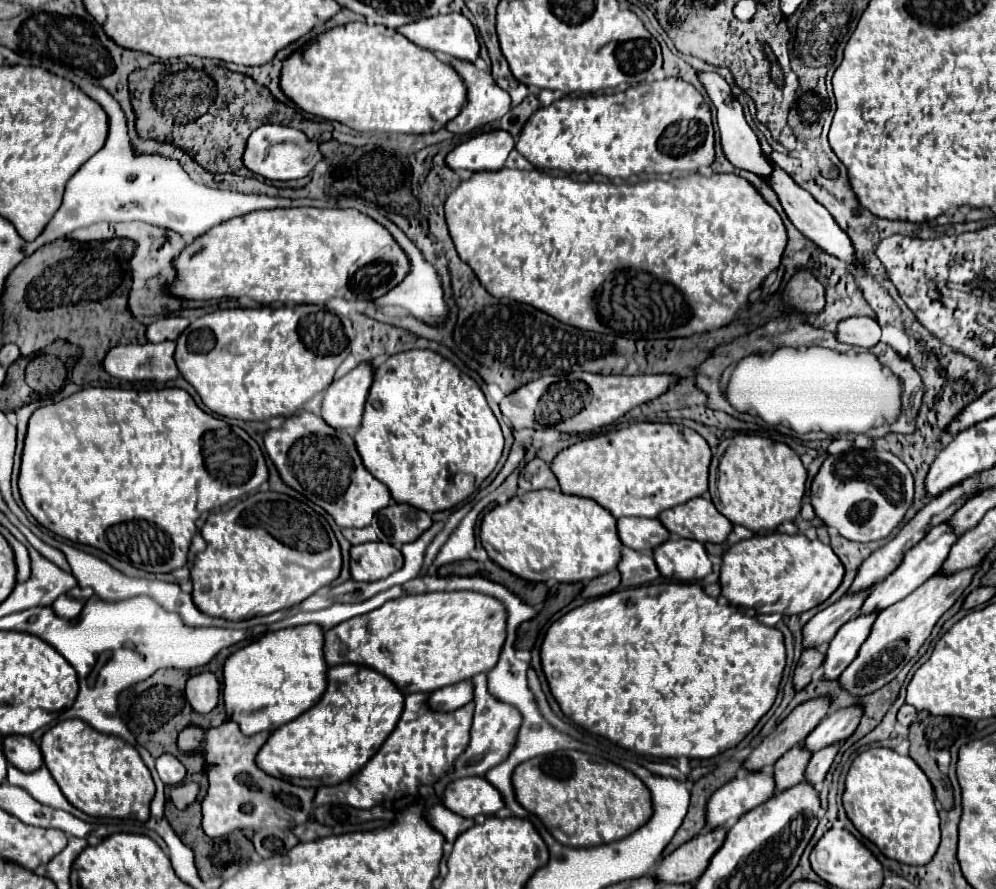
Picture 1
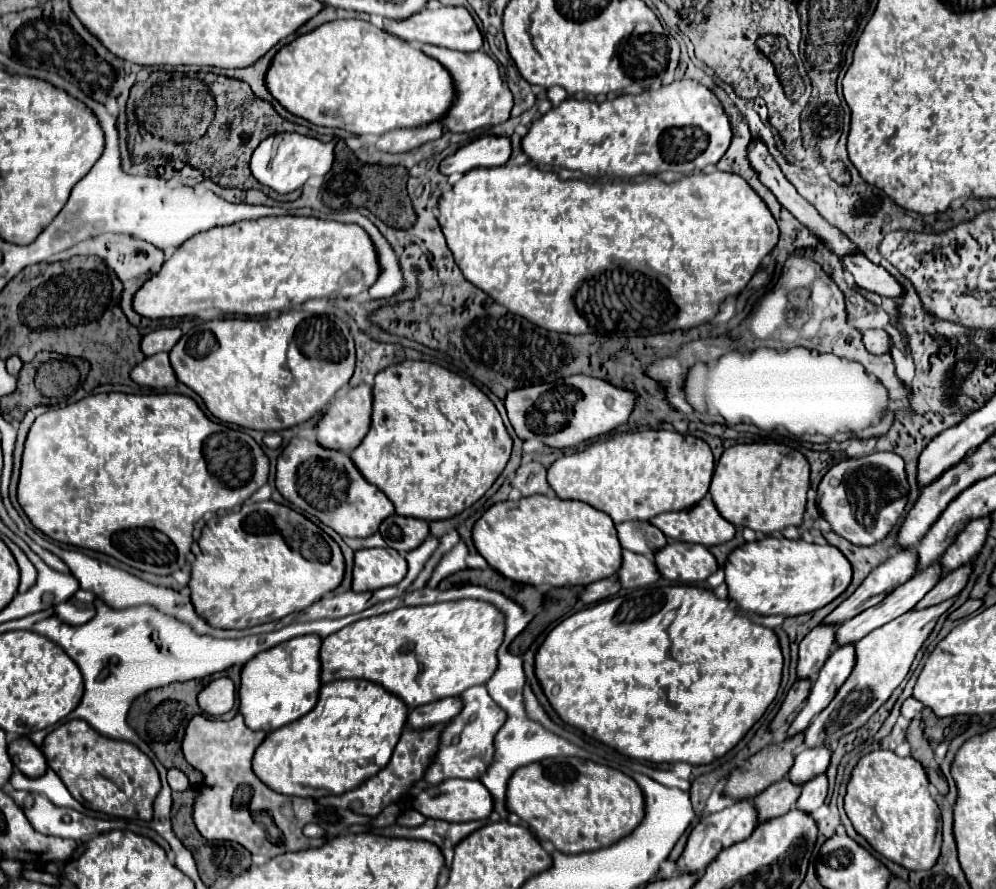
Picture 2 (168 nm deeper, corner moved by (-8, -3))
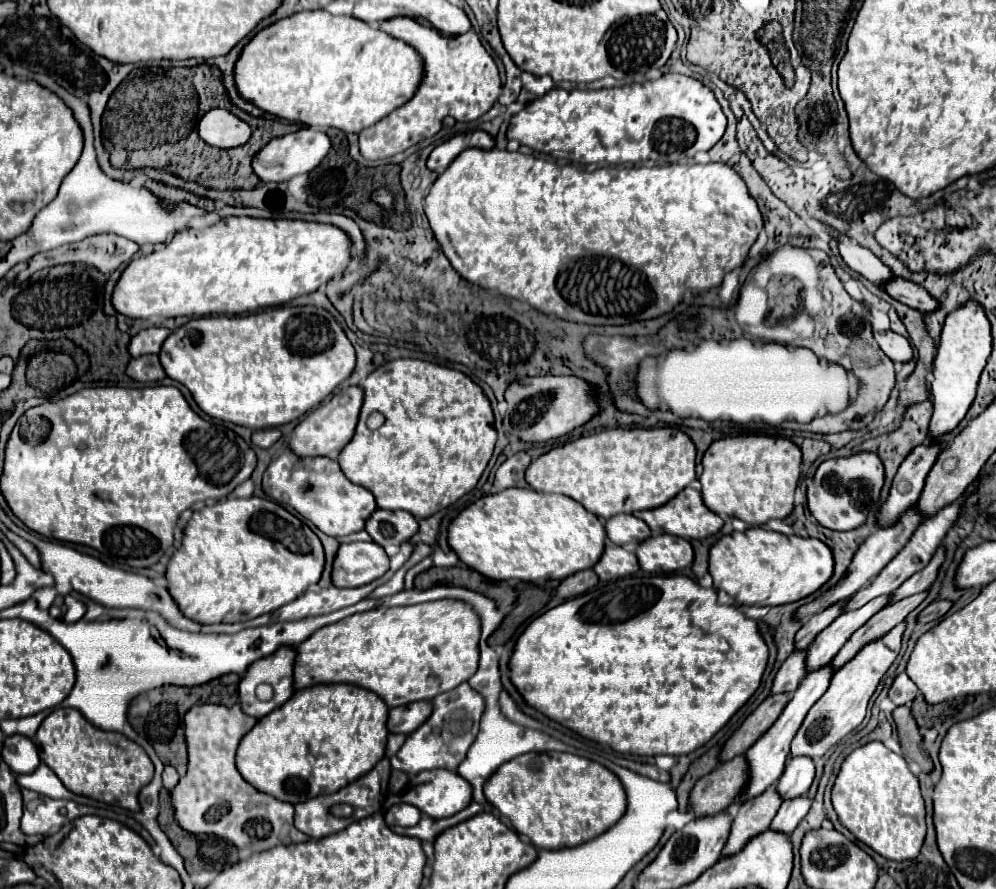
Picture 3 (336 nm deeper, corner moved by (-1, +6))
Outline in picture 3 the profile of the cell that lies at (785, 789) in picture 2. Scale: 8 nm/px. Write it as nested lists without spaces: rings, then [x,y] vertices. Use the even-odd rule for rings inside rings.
[[[770,786],[760,796],[754,796],[750,800],[742,802],[742,806],[732,822],[732,830],[730,830],[730,838],[724,846],[724,854],[740,852],[740,848],[744,848],[748,838],[764,832],[770,826],[772,818],[776,816],[776,812],[782,804],[782,796],[776,792],[778,792],[776,786]]]

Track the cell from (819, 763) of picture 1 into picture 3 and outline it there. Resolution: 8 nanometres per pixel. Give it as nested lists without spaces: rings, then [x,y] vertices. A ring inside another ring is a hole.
[[[806,794],[792,798],[792,800],[784,800],[778,814],[774,816],[770,828],[778,828],[778,830],[790,834],[798,826],[798,822],[808,814],[810,804],[812,804],[812,800]]]

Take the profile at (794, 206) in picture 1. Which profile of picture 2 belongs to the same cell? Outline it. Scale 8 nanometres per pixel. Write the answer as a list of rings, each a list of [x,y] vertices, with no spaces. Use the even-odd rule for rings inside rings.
[[[845,257],[843,261],[859,287],[891,299],[903,295],[903,287],[895,281],[895,277],[891,277],[883,267],[871,263],[867,257]]]

